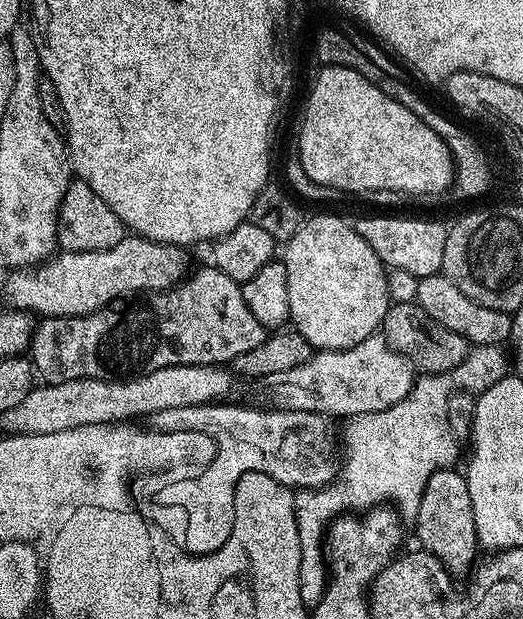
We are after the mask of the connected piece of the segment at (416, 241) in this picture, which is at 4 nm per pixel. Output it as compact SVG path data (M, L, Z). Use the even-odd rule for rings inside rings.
M360 217L354 221L354 227L370 247L374 247L374 255L388 269L401 269L410 271L410 275L422 278L426 275L434 275L441 272L444 267L446 255L446 239L448 238L449 226L440 221L427 221L424 217Z

